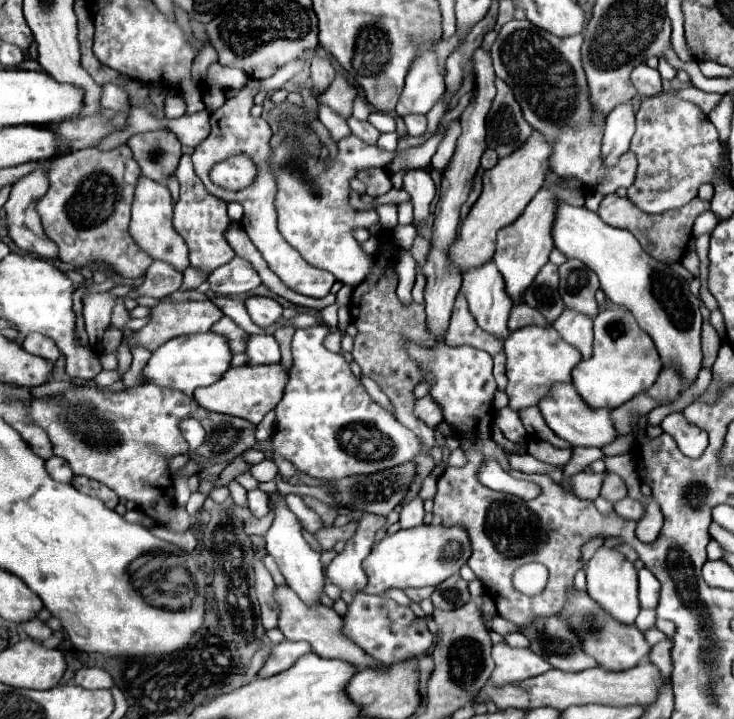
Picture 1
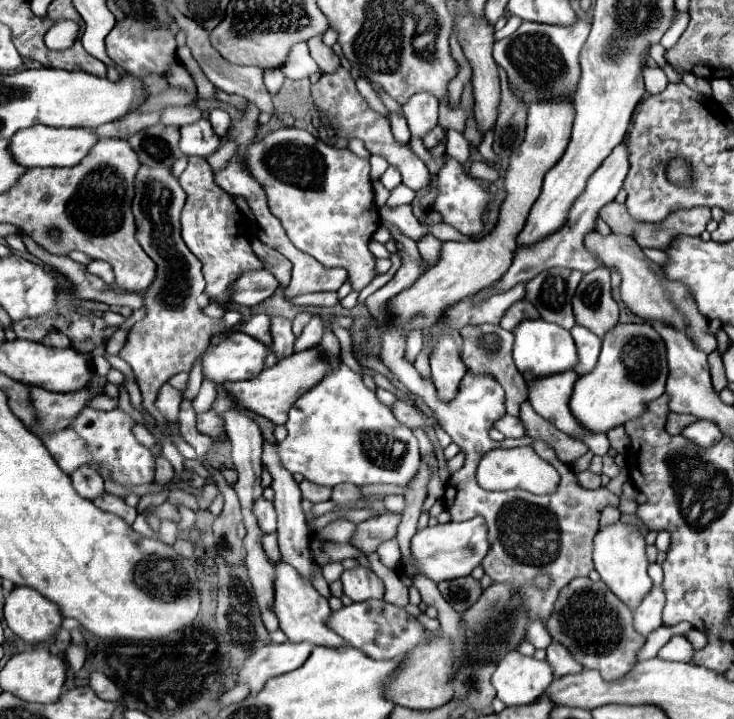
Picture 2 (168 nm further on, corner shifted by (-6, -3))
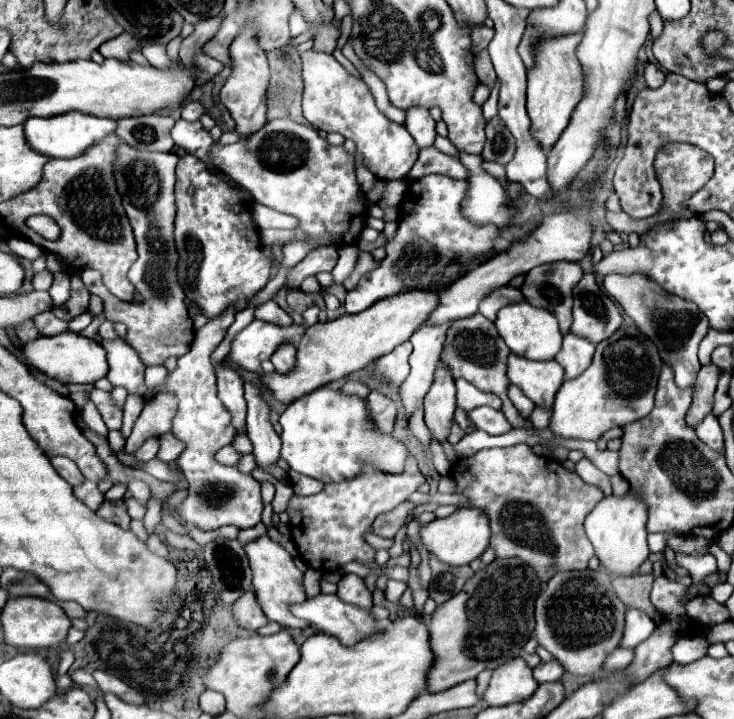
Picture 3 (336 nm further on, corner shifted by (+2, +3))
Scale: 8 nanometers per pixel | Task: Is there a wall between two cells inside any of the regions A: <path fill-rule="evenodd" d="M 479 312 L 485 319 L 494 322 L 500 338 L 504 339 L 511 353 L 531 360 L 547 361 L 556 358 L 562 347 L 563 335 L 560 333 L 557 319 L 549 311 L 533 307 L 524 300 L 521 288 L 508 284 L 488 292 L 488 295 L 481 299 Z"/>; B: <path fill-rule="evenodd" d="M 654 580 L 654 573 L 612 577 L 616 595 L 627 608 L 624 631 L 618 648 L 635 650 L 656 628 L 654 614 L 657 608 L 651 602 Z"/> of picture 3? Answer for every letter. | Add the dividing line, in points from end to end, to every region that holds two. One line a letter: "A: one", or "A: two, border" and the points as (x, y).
A: two, border (523, 300), (505, 304), (496, 313), (494, 321)
B: two, border (627, 609), (635, 608), (641, 610), (653, 620)

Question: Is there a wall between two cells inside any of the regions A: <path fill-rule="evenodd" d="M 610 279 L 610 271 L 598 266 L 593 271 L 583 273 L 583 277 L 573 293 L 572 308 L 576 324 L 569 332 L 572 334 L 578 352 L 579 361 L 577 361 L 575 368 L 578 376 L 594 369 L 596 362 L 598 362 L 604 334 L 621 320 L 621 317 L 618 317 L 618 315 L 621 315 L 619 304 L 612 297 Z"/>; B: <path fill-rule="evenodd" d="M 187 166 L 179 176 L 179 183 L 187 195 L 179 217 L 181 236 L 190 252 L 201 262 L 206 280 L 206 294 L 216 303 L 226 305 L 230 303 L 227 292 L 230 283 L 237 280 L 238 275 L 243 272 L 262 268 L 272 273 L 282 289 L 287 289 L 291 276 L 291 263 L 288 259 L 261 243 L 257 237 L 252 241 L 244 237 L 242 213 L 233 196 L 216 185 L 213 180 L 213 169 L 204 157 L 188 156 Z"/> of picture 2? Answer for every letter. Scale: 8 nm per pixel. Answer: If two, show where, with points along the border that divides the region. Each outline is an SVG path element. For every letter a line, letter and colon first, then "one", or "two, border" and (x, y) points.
A: two, border (576, 324), (586, 326), (602, 338)
B: two, border (251, 241), (251, 250), (263, 267)

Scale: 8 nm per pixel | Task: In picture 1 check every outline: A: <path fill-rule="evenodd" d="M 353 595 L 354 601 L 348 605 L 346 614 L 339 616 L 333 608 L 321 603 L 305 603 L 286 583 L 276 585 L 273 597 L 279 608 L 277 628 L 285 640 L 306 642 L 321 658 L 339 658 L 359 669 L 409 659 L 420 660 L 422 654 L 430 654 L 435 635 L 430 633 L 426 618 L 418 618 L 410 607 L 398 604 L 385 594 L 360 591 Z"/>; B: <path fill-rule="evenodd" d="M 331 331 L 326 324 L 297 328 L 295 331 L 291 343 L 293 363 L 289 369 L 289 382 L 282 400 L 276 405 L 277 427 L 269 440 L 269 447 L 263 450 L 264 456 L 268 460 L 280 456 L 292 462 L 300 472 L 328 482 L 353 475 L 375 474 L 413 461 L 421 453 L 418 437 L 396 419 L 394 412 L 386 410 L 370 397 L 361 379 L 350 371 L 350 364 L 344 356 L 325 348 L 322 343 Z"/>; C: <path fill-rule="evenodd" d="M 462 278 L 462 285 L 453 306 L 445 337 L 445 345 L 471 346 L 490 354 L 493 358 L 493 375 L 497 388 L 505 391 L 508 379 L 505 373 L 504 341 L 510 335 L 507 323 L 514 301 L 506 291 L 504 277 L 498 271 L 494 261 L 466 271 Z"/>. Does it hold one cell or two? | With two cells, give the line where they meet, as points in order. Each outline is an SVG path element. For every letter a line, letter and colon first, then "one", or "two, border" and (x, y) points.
A: two, border (343, 616), (341, 618), (340, 632), (351, 639), (379, 664)
B: one
C: two, border (459, 295), (464, 299), (477, 324), (483, 330), (499, 337), (503, 341)

